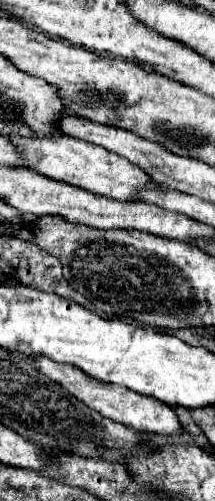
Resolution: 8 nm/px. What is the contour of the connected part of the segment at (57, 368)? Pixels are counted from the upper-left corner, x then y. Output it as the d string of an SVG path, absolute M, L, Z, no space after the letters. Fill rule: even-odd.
M37 359L37 367L41 373L45 373L51 381L59 383L65 391L69 391L73 397L77 397L89 409L99 411L103 417L107 417L115 423L121 423L135 431L161 433L161 435L179 435L183 429L175 409L161 403L159 399L149 399L147 395L137 395L135 391L125 391L125 387L109 387L109 383L93 383L93 379L89 379L87 375L81 375L81 371L77 371L77 367L61 367L61 363L53 363L51 359Z

